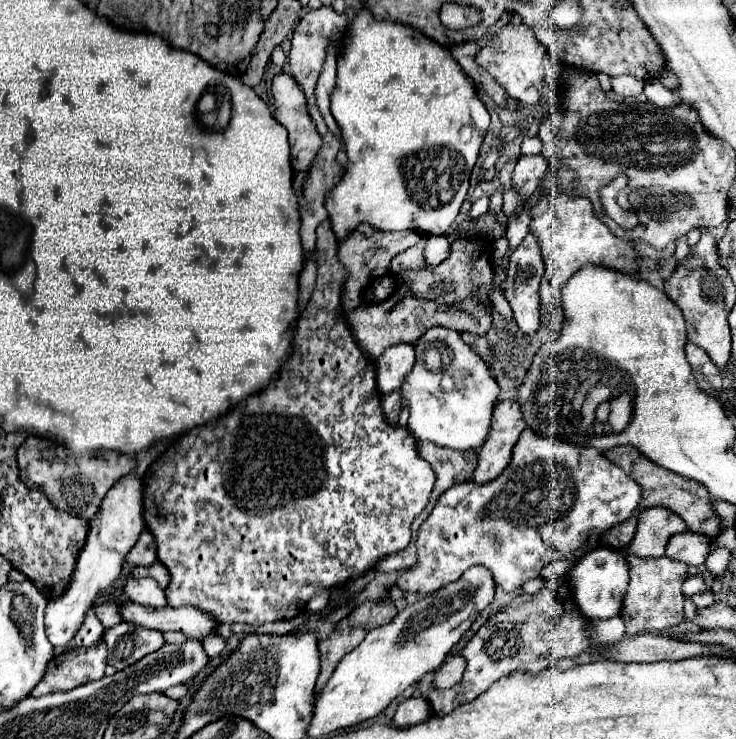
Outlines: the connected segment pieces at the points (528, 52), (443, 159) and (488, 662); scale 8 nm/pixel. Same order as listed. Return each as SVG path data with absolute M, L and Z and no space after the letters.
M504 26L496 36L494 42L488 42L484 48L476 54L478 66L482 66L514 100L524 104L538 104L542 98L546 98L556 86L558 78L558 66L552 62L552 56L548 56L548 50L536 40L534 32L520 26Z
M362 8L348 24L348 32L340 42L330 112L342 130L348 156L340 182L326 192L328 220L336 238L344 240L360 224L370 224L382 232L416 230L424 236L446 234L466 198L470 174L490 124L490 114L476 96L472 80L452 60L450 50L412 26L376 20L370 10Z
M542 588L538 594L520 594L514 602L492 616L464 646L462 656L466 658L466 670L460 684L448 690L430 690L428 702L434 712L446 716L464 702L472 702L486 692L494 682L512 672L536 674L548 668L554 660L574 658L590 648L590 640L584 634L584 620L574 604L562 606L554 598L552 588Z

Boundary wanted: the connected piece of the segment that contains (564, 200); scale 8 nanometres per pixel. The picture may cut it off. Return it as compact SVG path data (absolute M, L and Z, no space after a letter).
M554 194L554 196L542 196L536 200L530 208L530 234L536 234L536 240L540 244L542 260L544 260L544 276L542 276L542 304L544 310L548 310L552 304L558 304L560 300L560 286L582 266L596 264L596 266L608 266L618 268L624 274L632 274L636 270L636 252L630 242L620 240L614 236L606 224L602 224L592 210L592 204L584 198L574 198L566 194Z

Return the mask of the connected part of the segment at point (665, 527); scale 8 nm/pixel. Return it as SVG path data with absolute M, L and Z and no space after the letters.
M661 506L648 508L640 514L640 522L632 544L628 546L628 554L638 558L662 556L670 536L684 530L688 530L688 526L672 510Z

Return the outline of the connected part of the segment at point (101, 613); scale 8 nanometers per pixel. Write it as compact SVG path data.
M108 600L104 604L96 604L96 616L100 618L100 622L102 622L104 628L110 628L110 626L122 622L116 600Z

